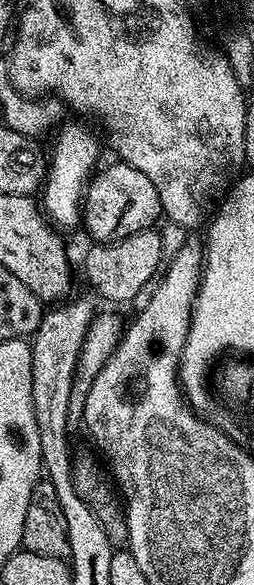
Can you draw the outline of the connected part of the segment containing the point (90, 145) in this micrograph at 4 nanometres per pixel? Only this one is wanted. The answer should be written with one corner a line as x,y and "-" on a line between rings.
72,123
57,137
52,151
52,165
49,164
42,187
42,196
44,195
42,207
49,220
59,228
78,227
81,224
83,197
97,157
98,143
84,126

